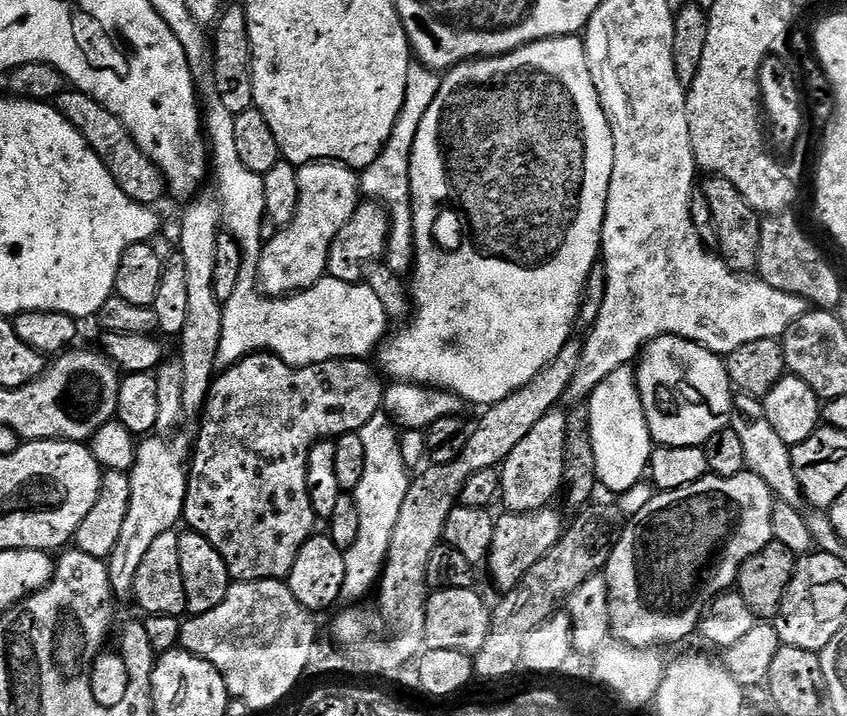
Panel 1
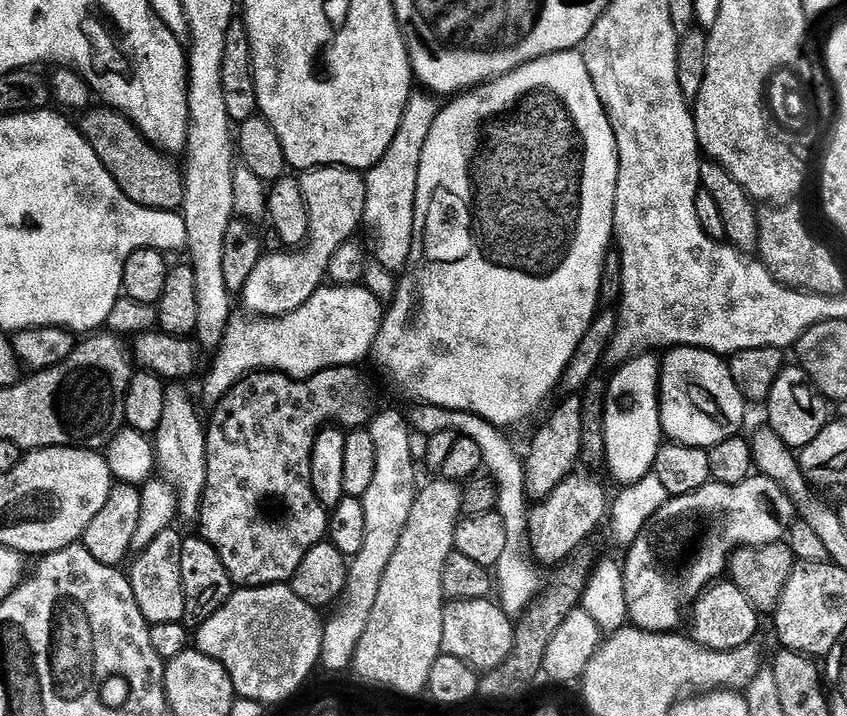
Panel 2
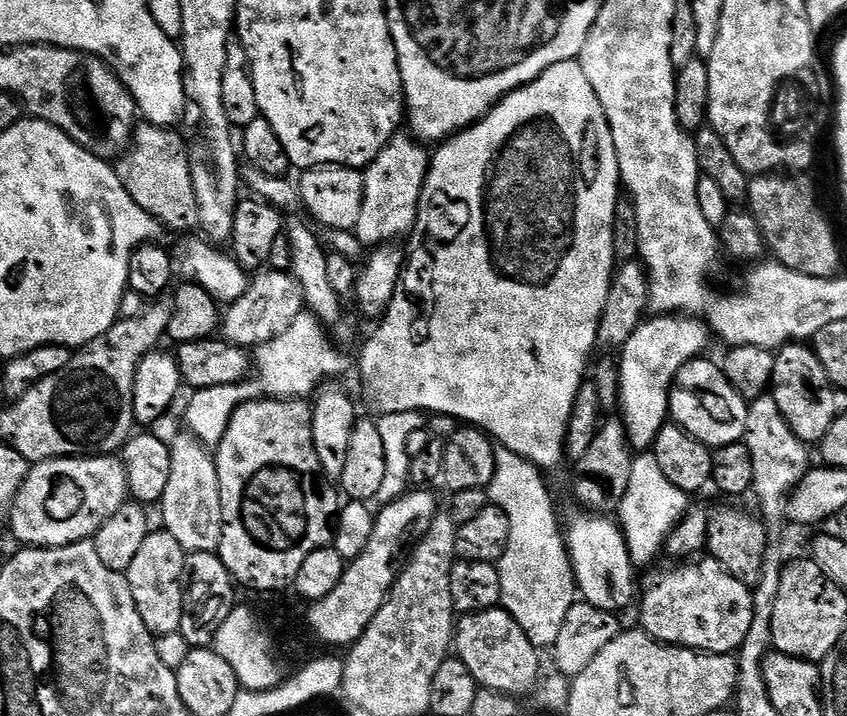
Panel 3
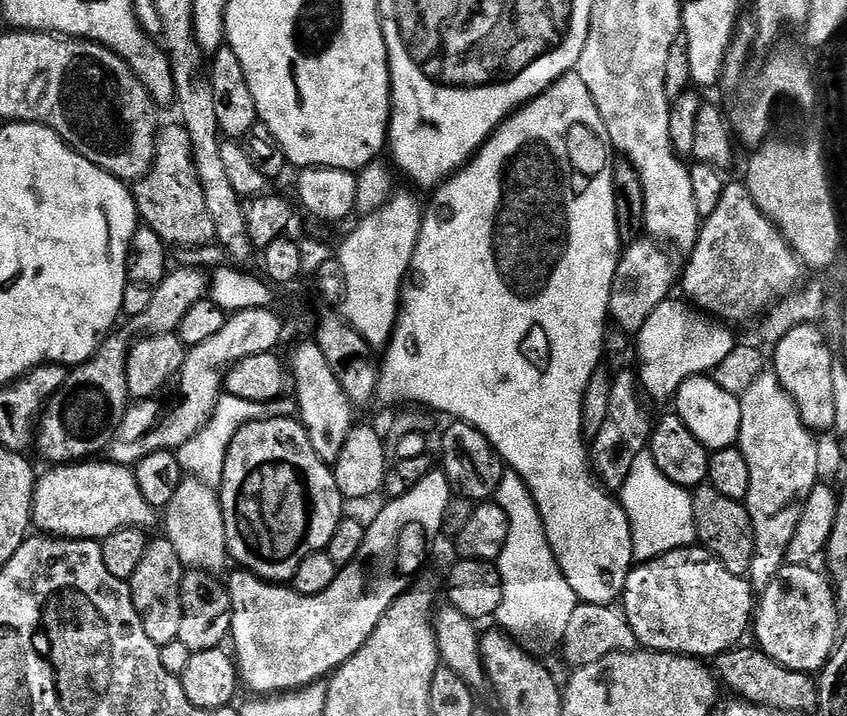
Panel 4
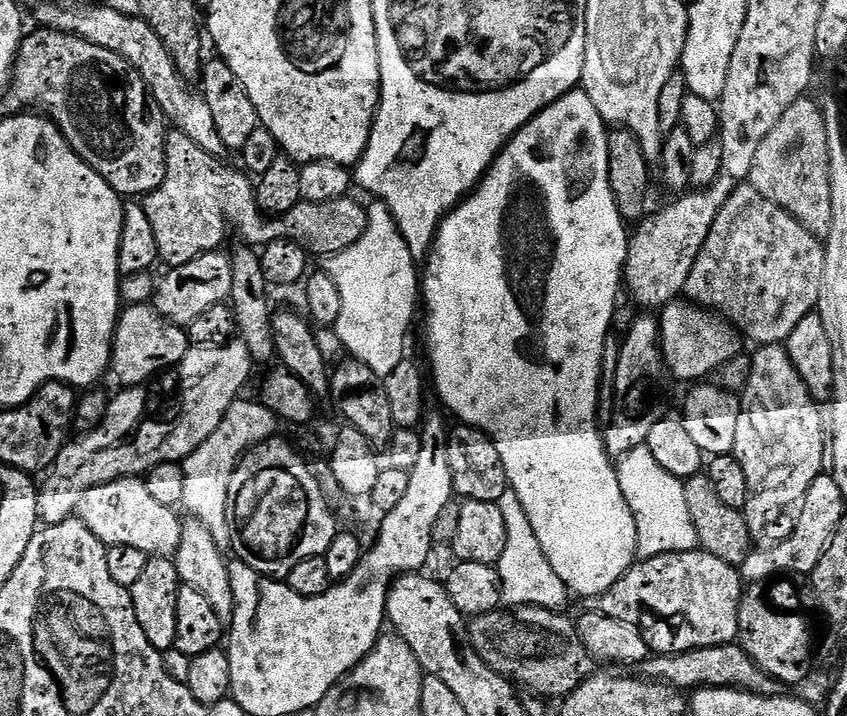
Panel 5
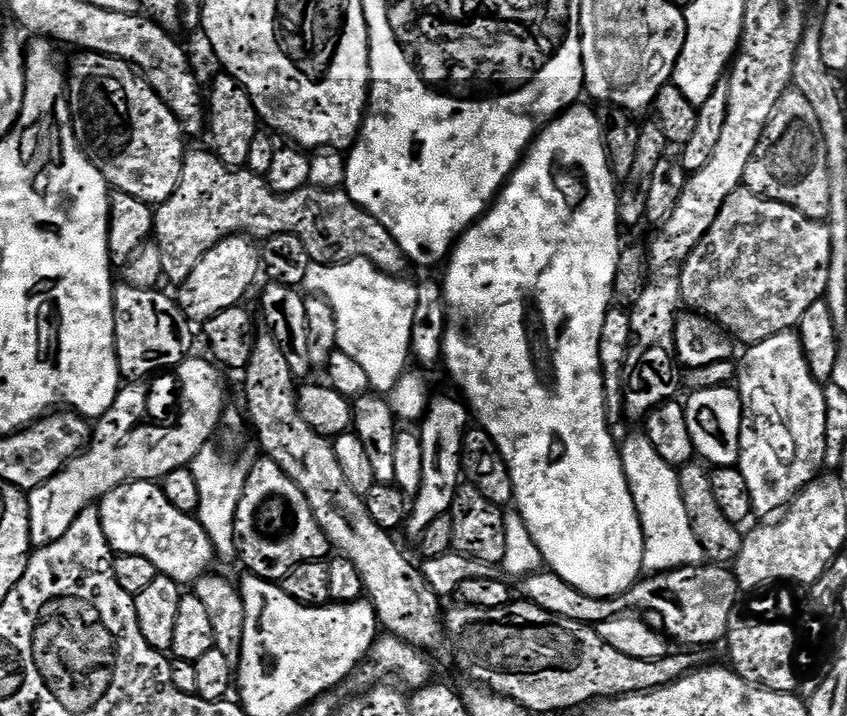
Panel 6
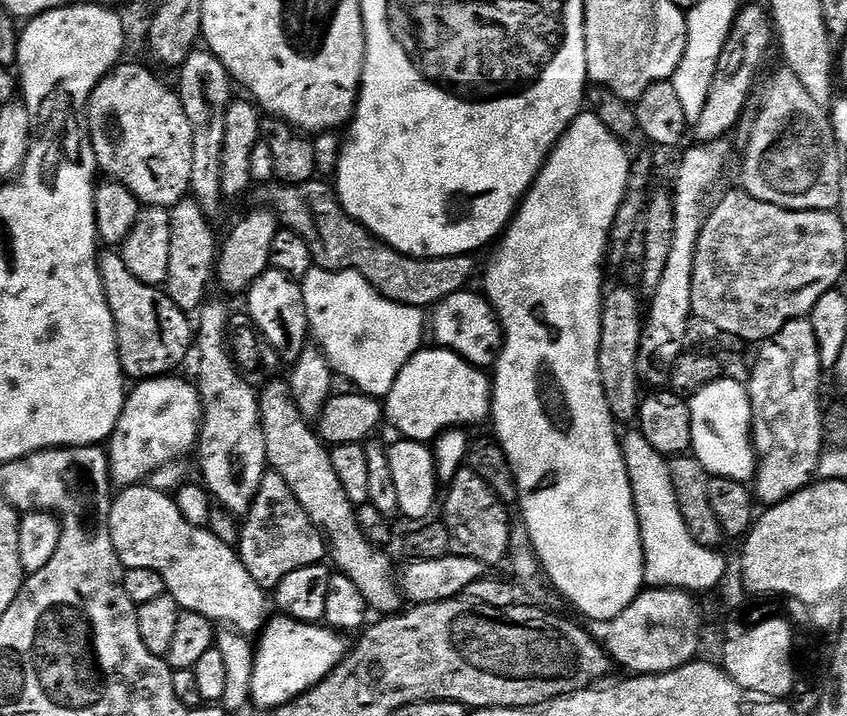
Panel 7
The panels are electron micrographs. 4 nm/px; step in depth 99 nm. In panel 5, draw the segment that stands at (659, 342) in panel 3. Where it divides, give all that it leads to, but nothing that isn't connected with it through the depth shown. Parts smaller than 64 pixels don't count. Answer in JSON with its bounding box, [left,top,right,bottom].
[658,302,742,382]

